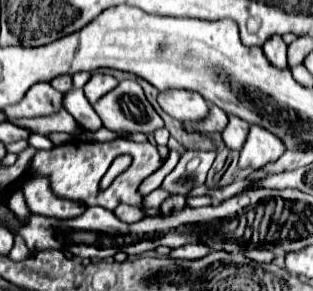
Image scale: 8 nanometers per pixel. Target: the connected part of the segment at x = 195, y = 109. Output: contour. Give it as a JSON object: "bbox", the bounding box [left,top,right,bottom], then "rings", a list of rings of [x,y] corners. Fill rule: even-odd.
{"bbox":[158,90,208,122],"rings":[[[166,90],[158,94],[158,104],[164,112],[172,118],[186,122],[186,120],[200,120],[208,114],[206,100],[192,90]]]}

